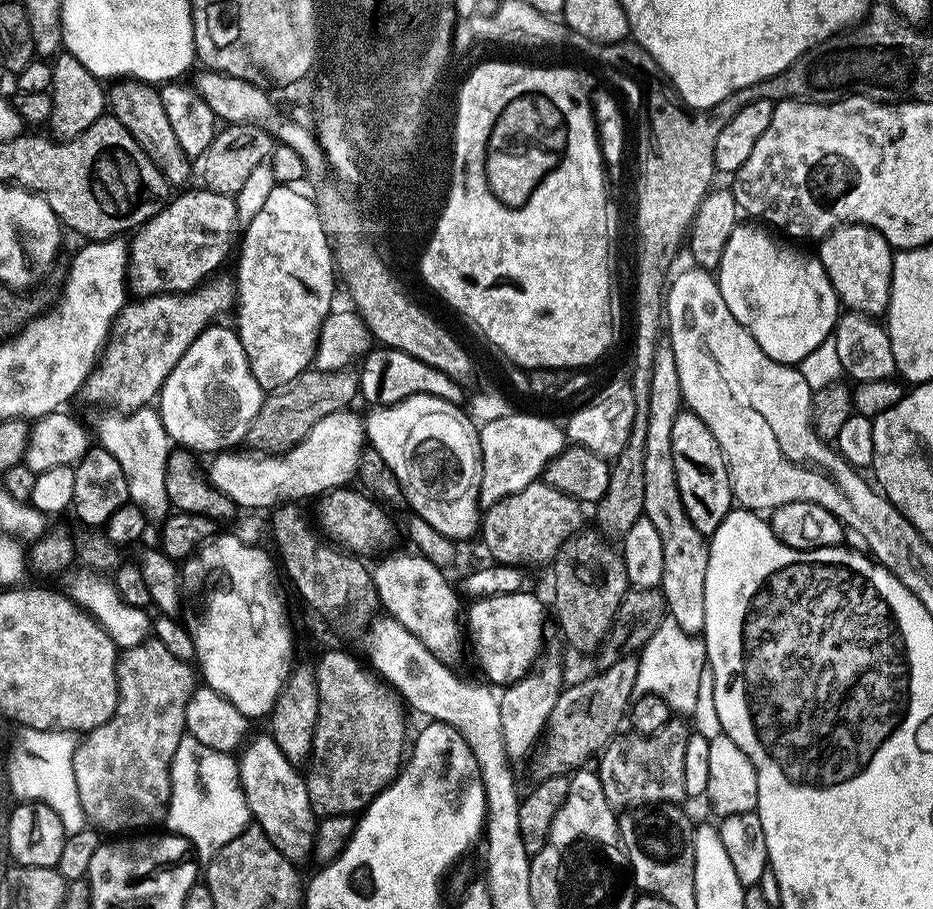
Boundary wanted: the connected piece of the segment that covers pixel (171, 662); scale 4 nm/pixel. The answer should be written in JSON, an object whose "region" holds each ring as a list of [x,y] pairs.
{"region":[[[156,639],[156,648],[152,648],[148,642],[145,645],[149,649],[148,654],[140,654],[135,649],[132,656],[122,656],[124,684],[117,687],[114,714],[105,724],[87,733],[79,741],[74,754],[75,782],[85,817],[97,829],[112,832],[108,834],[148,830],[151,824],[159,820],[161,823],[167,817],[168,799],[172,797],[172,759],[178,750],[180,737],[186,732],[184,706],[196,687],[189,670],[191,667],[173,658],[167,648],[160,652],[160,648],[163,648],[160,640]]]}

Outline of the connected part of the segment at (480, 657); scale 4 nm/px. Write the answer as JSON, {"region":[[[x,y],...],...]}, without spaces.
{"region":[[[521,590],[511,592],[505,596],[490,596],[476,598],[471,601],[472,609],[468,612],[468,628],[472,631],[472,648],[476,651],[476,660],[485,672],[487,683],[492,686],[507,685],[515,682],[525,675],[526,669],[531,667],[530,662],[536,656],[536,650],[544,630],[545,605],[531,591]]]}

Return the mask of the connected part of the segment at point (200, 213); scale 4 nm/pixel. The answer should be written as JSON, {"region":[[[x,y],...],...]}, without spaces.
{"region":[[[207,190],[199,191],[169,199],[160,213],[140,225],[131,237],[128,274],[131,287],[138,288],[141,297],[191,292],[219,269],[216,267],[227,258],[231,248],[233,251],[232,231],[238,219],[235,199]]]}

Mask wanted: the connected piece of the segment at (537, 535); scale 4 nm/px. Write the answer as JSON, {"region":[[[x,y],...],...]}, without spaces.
{"region":[[[537,482],[502,498],[490,506],[484,515],[484,548],[500,566],[518,566],[522,560],[551,561],[556,551],[566,542],[566,534],[575,533],[566,514],[574,514],[574,506],[566,502],[566,494],[554,490],[554,486]]]}

